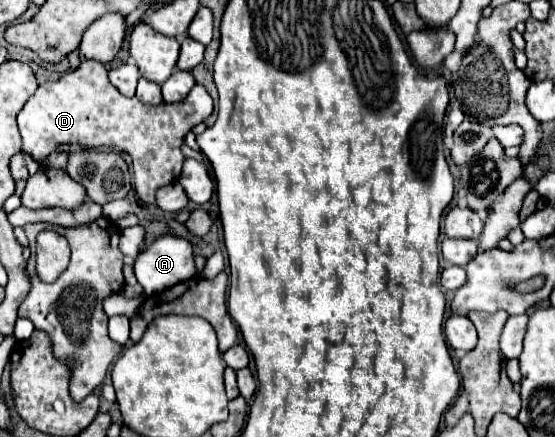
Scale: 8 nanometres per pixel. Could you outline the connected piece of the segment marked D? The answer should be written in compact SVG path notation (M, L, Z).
M83 61L79 69L65 73L57 81L47 81L37 87L37 91L27 99L23 109L17 115L19 131L23 137L23 151L37 163L43 163L43 159L55 151L83 151L93 147L115 147L119 151L125 151L133 159L133 189L137 197L143 203L155 203L155 191L163 185L169 185L179 179L181 167L185 161L185 155L181 153L181 145L185 141L185 135L197 125L203 123L213 113L213 99L209 97L207 89L203 85L195 85L195 89L185 97L185 101L179 103L161 103L161 105L145 105L137 97L127 99L121 95L107 79L107 69L99 61Z

